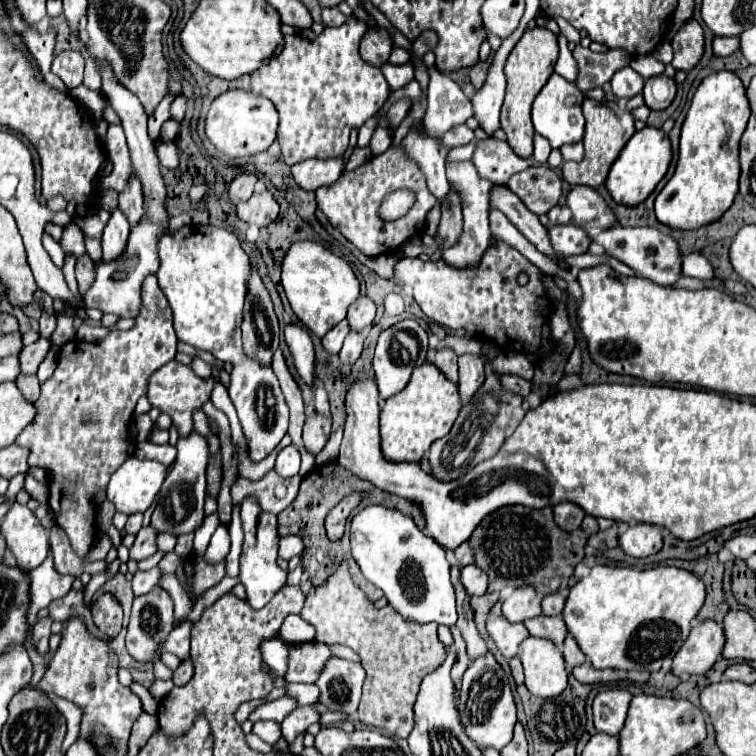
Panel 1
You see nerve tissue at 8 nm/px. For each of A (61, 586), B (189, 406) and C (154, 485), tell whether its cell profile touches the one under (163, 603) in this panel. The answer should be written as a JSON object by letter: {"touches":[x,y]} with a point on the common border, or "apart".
{"A":"apart","B":"apart","C":"apart"}

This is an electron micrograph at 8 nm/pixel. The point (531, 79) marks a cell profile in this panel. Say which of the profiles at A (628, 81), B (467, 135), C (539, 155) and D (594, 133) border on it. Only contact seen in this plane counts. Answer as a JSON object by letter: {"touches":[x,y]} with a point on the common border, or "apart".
{"A":"apart","B":"apart","C":{"touches":[532,144]},"D":"apart"}

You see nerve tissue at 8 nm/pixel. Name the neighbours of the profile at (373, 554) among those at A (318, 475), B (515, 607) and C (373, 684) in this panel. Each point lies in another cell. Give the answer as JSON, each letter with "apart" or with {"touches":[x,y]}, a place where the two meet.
{"A":{"touches":[400,511]},"B":"apart","C":{"touches":[409,619]}}

